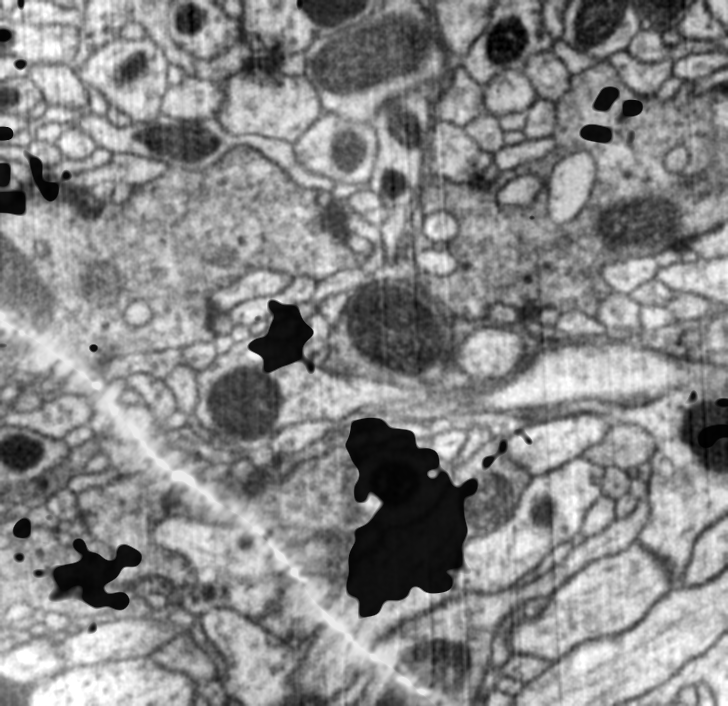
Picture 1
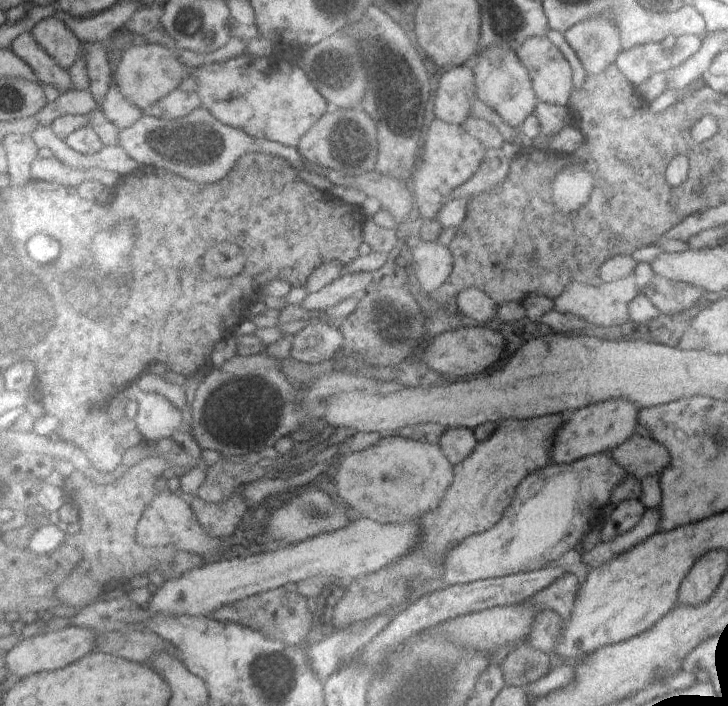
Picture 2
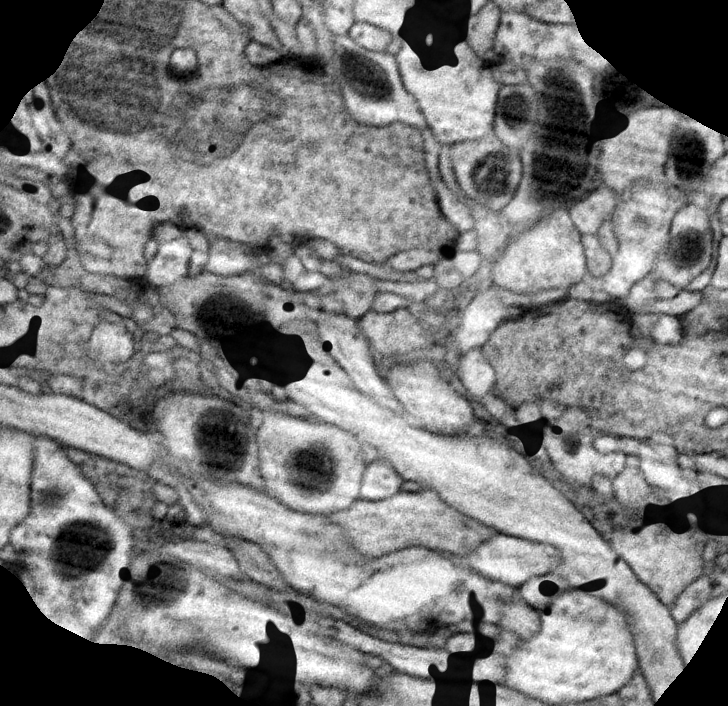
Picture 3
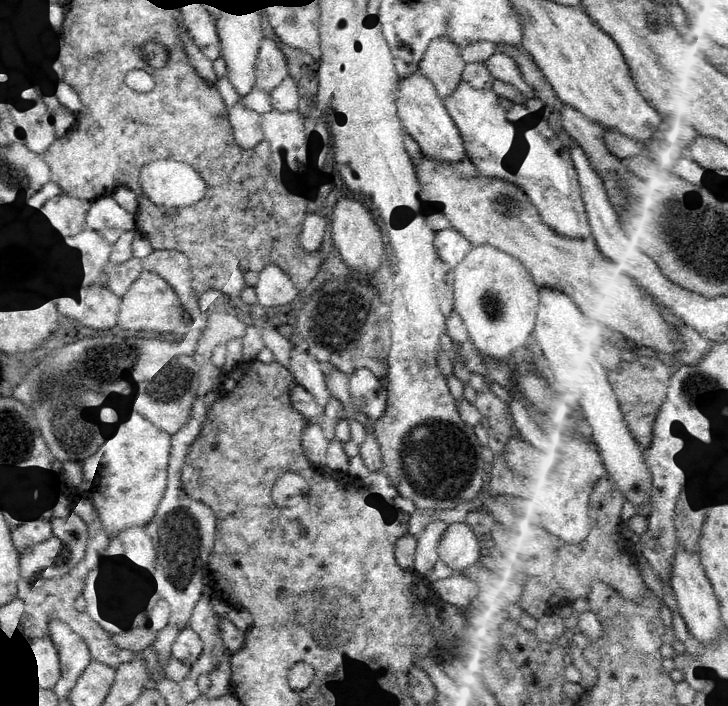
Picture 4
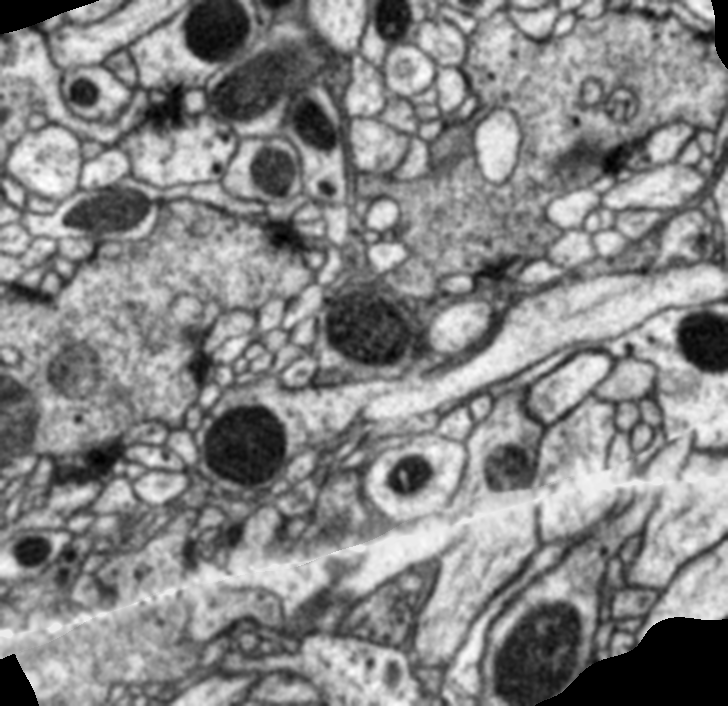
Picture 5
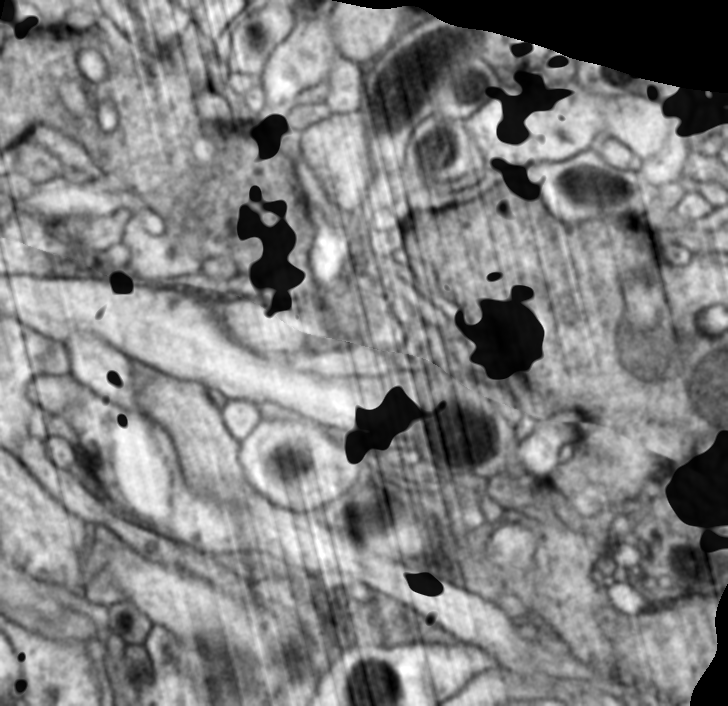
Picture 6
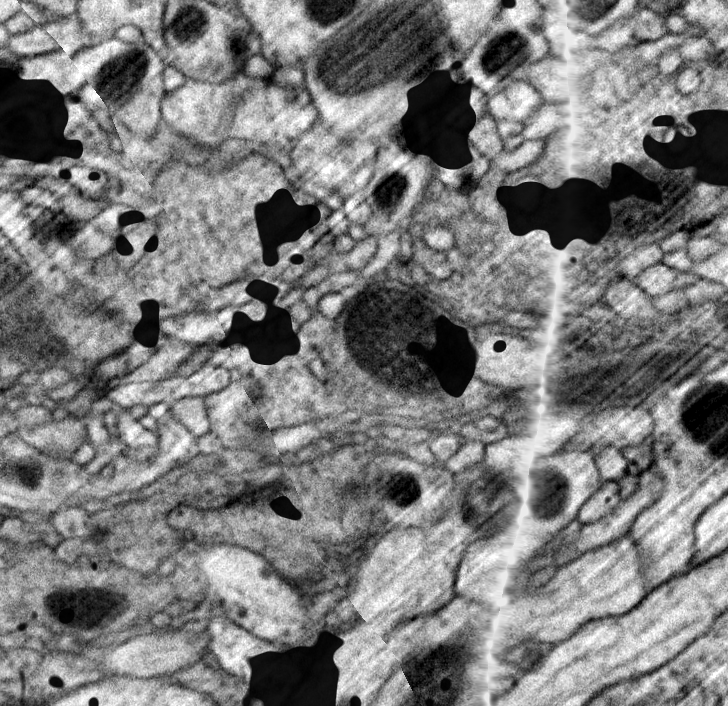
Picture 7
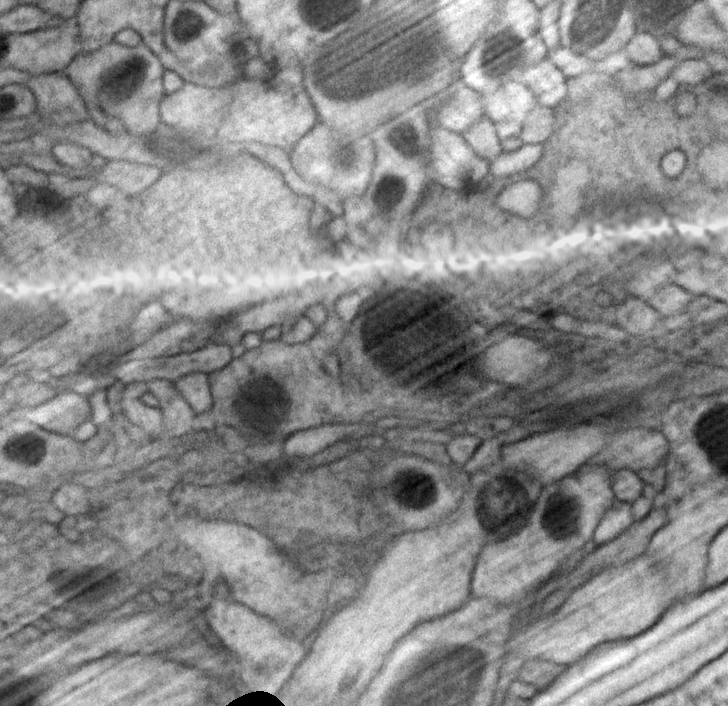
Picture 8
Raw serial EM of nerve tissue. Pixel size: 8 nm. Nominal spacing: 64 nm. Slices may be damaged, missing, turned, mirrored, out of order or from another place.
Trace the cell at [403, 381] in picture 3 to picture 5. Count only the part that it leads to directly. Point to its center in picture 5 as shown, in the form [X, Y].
[459, 326]

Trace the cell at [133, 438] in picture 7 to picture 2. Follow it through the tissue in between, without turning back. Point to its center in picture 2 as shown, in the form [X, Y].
[158, 420]

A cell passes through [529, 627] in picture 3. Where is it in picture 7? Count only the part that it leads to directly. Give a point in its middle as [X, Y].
[628, 428]

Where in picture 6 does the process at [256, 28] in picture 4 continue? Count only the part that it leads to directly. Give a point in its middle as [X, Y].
[57, 199]

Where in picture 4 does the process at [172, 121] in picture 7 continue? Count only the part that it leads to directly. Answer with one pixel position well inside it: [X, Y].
[139, 551]

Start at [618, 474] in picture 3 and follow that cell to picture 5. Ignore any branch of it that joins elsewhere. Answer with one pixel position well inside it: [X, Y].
[633, 225]

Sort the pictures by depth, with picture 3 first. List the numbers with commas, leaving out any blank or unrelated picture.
3, 6, 2, 4, 5, 1, 8, 7

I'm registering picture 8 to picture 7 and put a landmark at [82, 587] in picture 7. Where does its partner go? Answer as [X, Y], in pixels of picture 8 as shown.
[85, 564]

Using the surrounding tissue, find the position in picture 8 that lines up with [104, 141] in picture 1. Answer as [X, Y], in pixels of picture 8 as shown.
[99, 147]

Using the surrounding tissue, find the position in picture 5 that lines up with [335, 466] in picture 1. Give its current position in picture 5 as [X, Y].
[352, 480]

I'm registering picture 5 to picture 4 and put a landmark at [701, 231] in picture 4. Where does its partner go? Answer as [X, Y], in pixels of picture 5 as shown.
[546, 650]

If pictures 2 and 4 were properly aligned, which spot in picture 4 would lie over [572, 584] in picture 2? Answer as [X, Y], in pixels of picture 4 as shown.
[577, 116]

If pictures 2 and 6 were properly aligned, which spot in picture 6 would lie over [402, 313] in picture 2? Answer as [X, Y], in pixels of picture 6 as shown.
[347, 310]

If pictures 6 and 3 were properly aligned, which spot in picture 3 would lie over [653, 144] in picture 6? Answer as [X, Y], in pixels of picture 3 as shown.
[359, 3]

